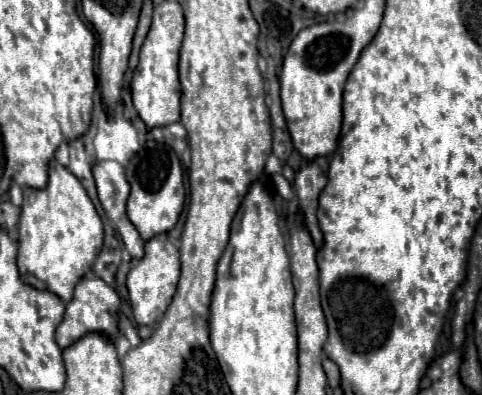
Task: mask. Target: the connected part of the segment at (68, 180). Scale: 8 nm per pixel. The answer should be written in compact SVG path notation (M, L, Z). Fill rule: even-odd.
M56 159L50 161L46 189L24 189L22 215L18 221L18 271L26 285L58 295L64 303L72 299L76 283L92 269L102 249L102 221L80 181Z

